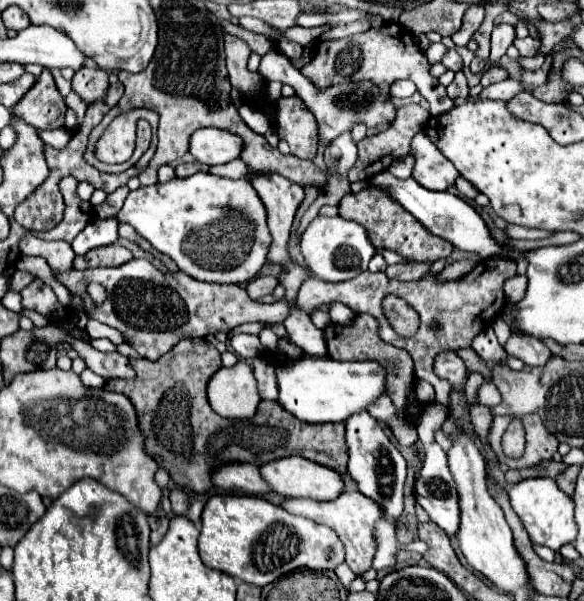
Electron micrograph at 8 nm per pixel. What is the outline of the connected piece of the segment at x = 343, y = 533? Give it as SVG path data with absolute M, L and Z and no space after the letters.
M347 489L341 493L341 497L335 497L333 501L315 501L315 499L285 499L281 507L293 515L301 515L307 519L313 519L315 523L323 523L329 529L337 533L345 547L345 563L357 573L365 573L371 569L371 559L375 555L375 543L373 543L373 525L383 515L381 507L371 501L369 497L361 495L357 489Z

